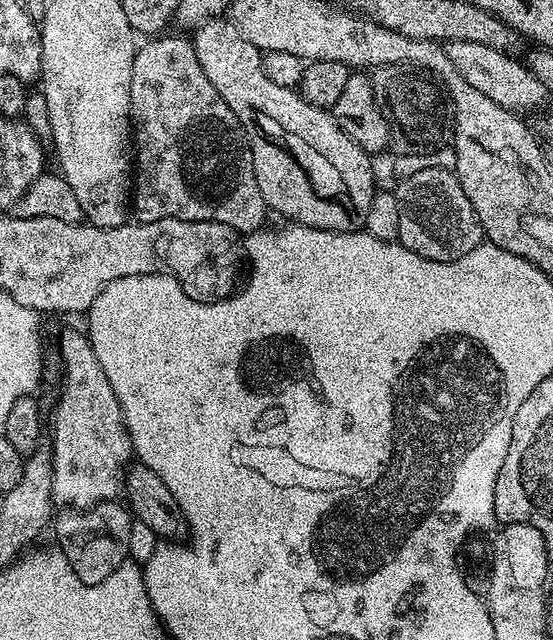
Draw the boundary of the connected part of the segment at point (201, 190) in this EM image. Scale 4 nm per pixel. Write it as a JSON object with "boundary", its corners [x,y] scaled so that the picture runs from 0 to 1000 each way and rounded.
{"boundary":[[[291,53],[268,66],[257,67],[248,77],[241,92],[241,108],[237,109],[237,159],[233,161],[233,178],[237,183],[237,206],[244,214],[244,280],[241,283],[241,316],[237,331],[250,345],[291,344],[298,338],[307,338],[318,344],[373,344],[374,347],[403,347],[418,353],[430,366],[448,366],[468,363],[481,355],[479,311],[476,303],[468,303],[468,284],[461,284],[461,259],[458,258],[458,242],[450,233],[450,219],[443,213],[439,197],[432,184],[403,159],[396,141],[382,134],[382,122],[367,116],[367,103],[360,103],[360,91],[353,91],[347,61],[327,56],[306,56]]]}

